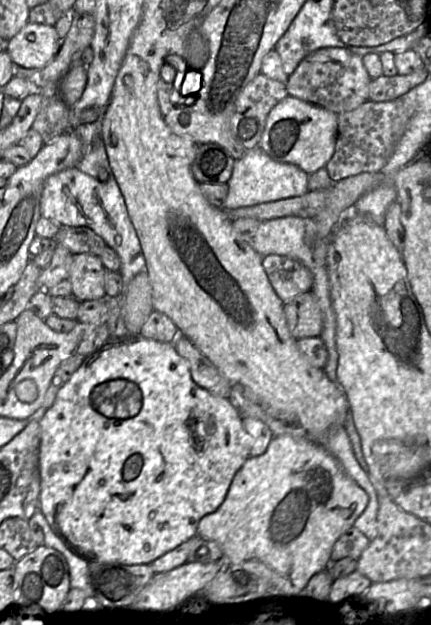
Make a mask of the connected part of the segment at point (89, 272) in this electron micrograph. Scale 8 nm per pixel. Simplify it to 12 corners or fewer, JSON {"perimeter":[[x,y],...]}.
{"perimeter":[[74,255],[68,278],[79,302],[104,298],[98,256]]}

